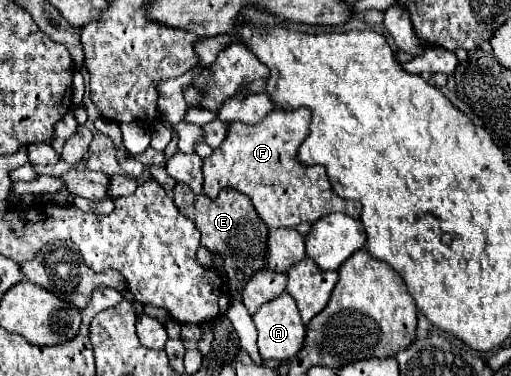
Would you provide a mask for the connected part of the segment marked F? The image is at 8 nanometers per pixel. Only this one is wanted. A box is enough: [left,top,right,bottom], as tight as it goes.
[202,109,360,229]

